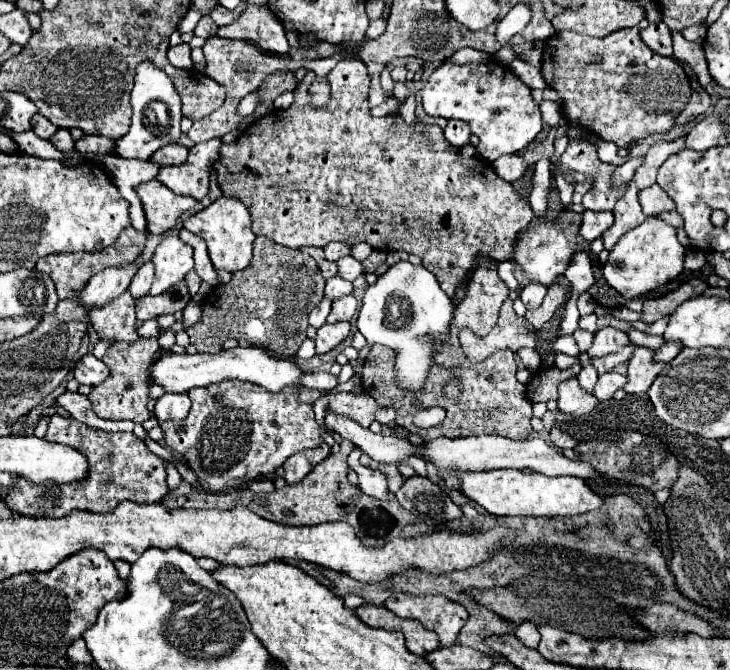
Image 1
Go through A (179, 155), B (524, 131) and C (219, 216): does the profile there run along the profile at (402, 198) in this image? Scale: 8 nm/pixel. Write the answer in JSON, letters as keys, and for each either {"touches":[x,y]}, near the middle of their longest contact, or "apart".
{"A":"apart","B":{"touches":[483,159]},"C":{"touches":[247,208]}}

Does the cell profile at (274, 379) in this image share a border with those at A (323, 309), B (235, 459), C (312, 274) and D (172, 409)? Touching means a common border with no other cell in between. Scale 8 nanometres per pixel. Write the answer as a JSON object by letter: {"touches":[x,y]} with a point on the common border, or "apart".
{"A":"apart","B":{"touches":[246,381]},"C":{"touches":[271,353]},"D":{"touches":[176,392]}}

